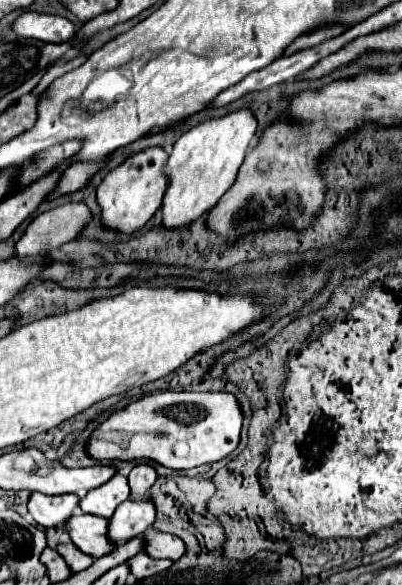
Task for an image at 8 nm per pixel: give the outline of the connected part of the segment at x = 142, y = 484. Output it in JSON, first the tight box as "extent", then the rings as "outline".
{"extent":[129,466,157,500],"outline":[[[135,466],[129,472],[129,486],[131,486],[129,500],[143,500],[151,490],[151,486],[155,484],[155,478],[157,474],[153,466]]]}

